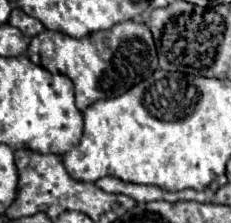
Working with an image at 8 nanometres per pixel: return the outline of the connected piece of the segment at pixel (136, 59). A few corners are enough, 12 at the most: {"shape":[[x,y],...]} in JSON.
{"shape":[[142,22],[44,30],[26,54],[74,82],[78,110],[158,70]]}

